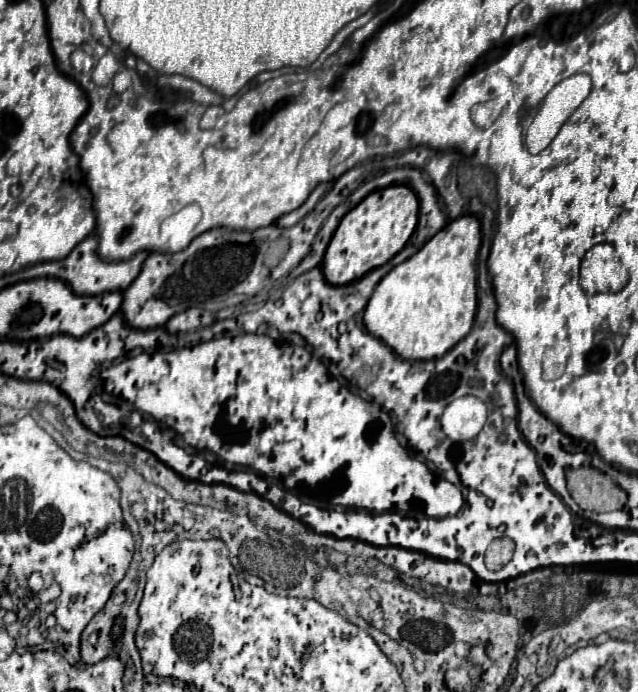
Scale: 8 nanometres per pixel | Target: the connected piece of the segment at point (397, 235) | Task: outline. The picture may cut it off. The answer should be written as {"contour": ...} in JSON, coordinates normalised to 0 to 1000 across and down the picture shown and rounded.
{"contour":[[[613,267],[578,279],[560,299],[553,299],[522,337],[506,371],[503,392],[519,412],[547,412],[572,395],[607,380],[641,348],[654,328],[657,290],[635,267]]]}

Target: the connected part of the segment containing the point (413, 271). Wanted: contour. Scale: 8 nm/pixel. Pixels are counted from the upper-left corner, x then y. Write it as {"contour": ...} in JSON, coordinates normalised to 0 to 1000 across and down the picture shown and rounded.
{"contour":[[[719,314],[704,319],[676,348],[669,348],[647,371],[613,389],[588,415],[572,449],[569,473],[600,496],[607,496],[629,519],[672,522],[694,516],[738,475],[748,452],[748,395],[745,377],[754,354],[754,325],[745,314]]]}

